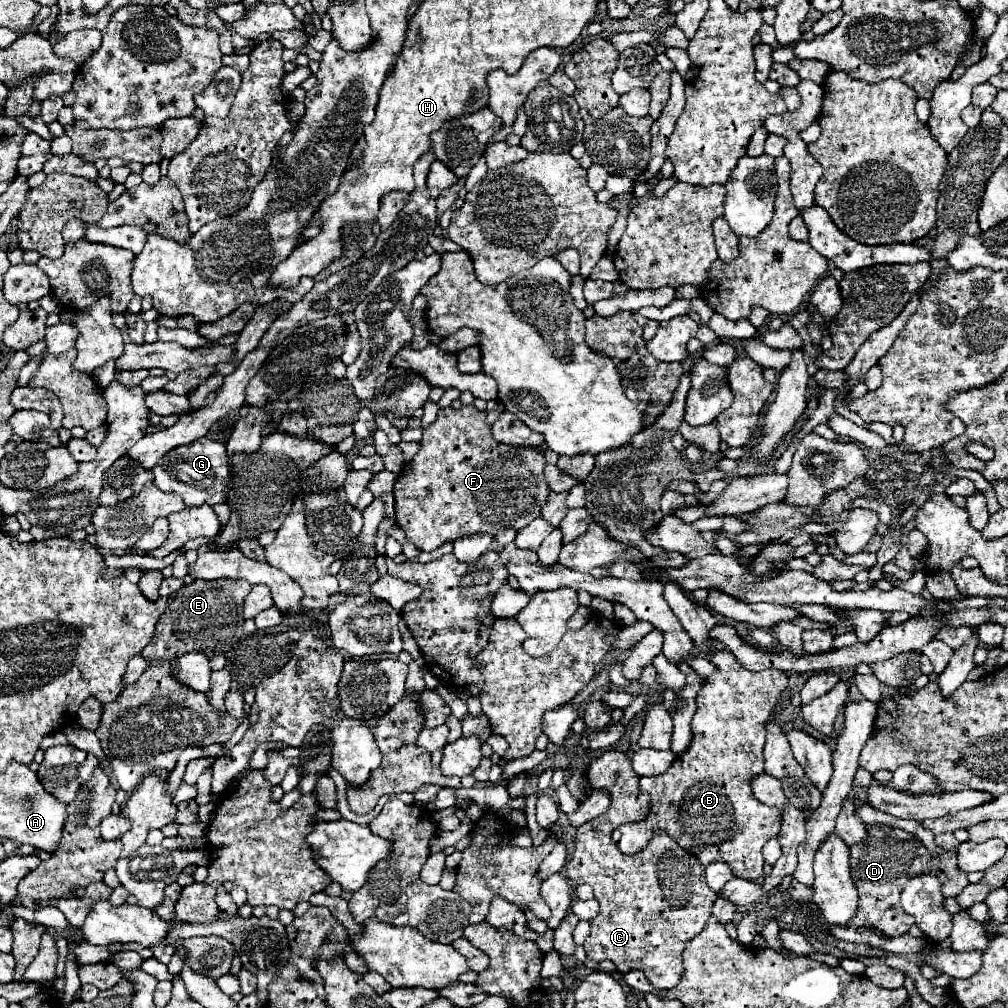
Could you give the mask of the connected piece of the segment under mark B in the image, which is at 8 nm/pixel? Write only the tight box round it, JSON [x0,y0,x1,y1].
[612,651,788,883]

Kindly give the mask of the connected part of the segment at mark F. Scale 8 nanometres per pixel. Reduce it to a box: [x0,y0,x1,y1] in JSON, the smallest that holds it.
[394,405,548,551]

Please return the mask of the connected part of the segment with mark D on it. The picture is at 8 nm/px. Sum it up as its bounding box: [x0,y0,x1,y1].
[846,823,968,937]

